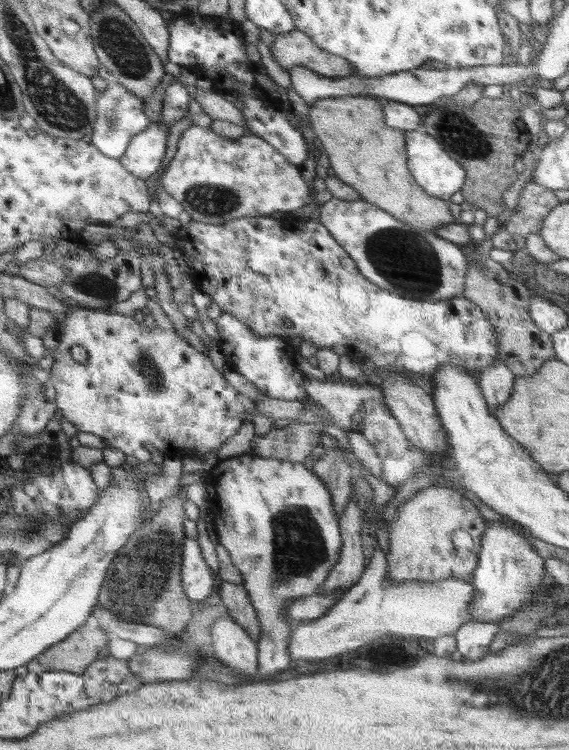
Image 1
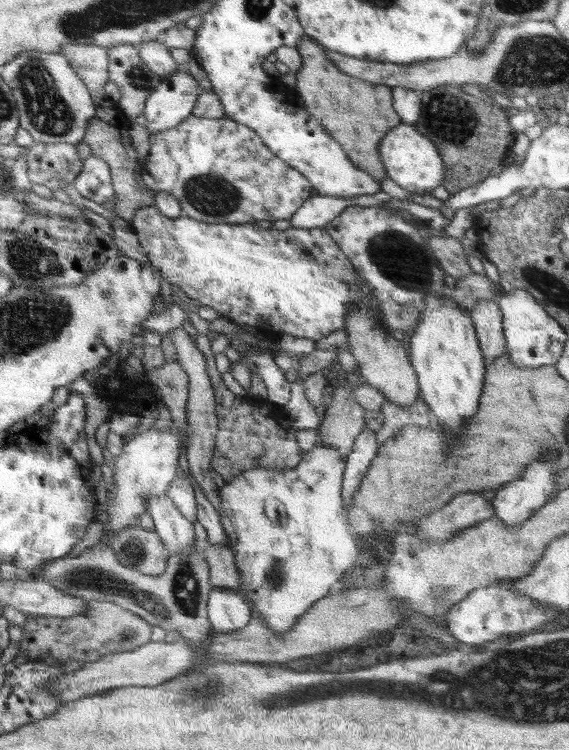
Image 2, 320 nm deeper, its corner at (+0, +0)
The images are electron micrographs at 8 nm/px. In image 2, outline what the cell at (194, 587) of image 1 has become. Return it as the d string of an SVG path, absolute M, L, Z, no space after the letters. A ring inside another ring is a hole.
M166 495L148 497L145 502L145 513L152 517L154 530L160 535L170 555L172 553L185 555L196 549L193 523L182 516L181 510L178 510L171 498L168 498Z

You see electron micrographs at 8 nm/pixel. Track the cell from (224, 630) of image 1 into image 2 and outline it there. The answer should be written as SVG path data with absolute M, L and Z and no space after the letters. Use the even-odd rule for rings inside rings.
M213 587L207 600L207 617L214 630L230 632L244 628L252 611L239 590Z

